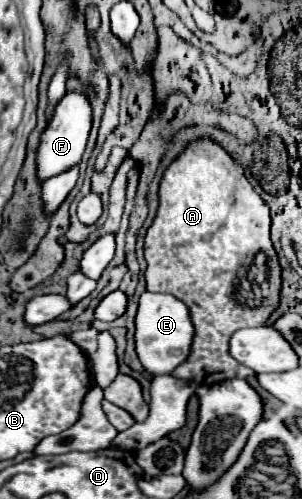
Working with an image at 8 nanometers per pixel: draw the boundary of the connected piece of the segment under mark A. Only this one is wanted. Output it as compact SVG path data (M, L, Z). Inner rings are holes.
M199 137L187 143L177 159L165 169L159 183L159 209L145 235L145 279L147 291L173 293L181 299L189 307L195 325L191 355L185 365L175 371L177 377L197 385L212 385L231 377L247 379L253 375L253 371L229 355L229 339L239 329L265 325L279 305L281 267L269 239L269 225L269 207L253 191L243 167L211 137Z

